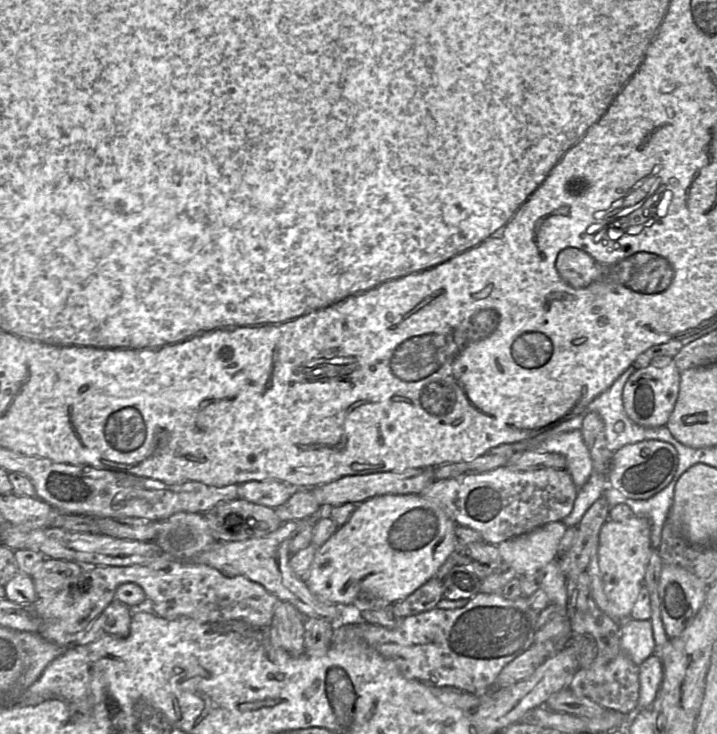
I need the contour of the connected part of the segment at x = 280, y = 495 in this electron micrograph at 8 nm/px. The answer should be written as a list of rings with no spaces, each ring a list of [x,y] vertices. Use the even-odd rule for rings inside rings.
[[[278,480],[249,481],[238,485],[238,497],[255,504],[276,508],[284,504],[295,488]]]

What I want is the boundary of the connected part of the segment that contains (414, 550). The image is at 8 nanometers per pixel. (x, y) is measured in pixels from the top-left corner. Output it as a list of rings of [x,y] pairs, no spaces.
[[[386,494],[367,499],[356,506],[348,521],[319,548],[303,577],[310,592],[319,600],[340,606],[353,603],[362,610],[379,610],[404,600],[444,564],[457,547],[456,522],[438,504],[419,494]]]

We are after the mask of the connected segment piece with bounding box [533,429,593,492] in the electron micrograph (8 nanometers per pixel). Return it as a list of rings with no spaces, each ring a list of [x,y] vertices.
[[[581,429],[560,433],[544,440],[533,451],[559,453],[566,459],[566,470],[571,474],[578,490],[589,480],[592,472],[592,459],[583,440]]]

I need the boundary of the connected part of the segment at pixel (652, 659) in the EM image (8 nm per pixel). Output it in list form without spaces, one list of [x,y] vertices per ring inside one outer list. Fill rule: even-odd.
[[[658,654],[651,655],[639,665],[638,709],[650,708],[663,680],[662,662]]]

